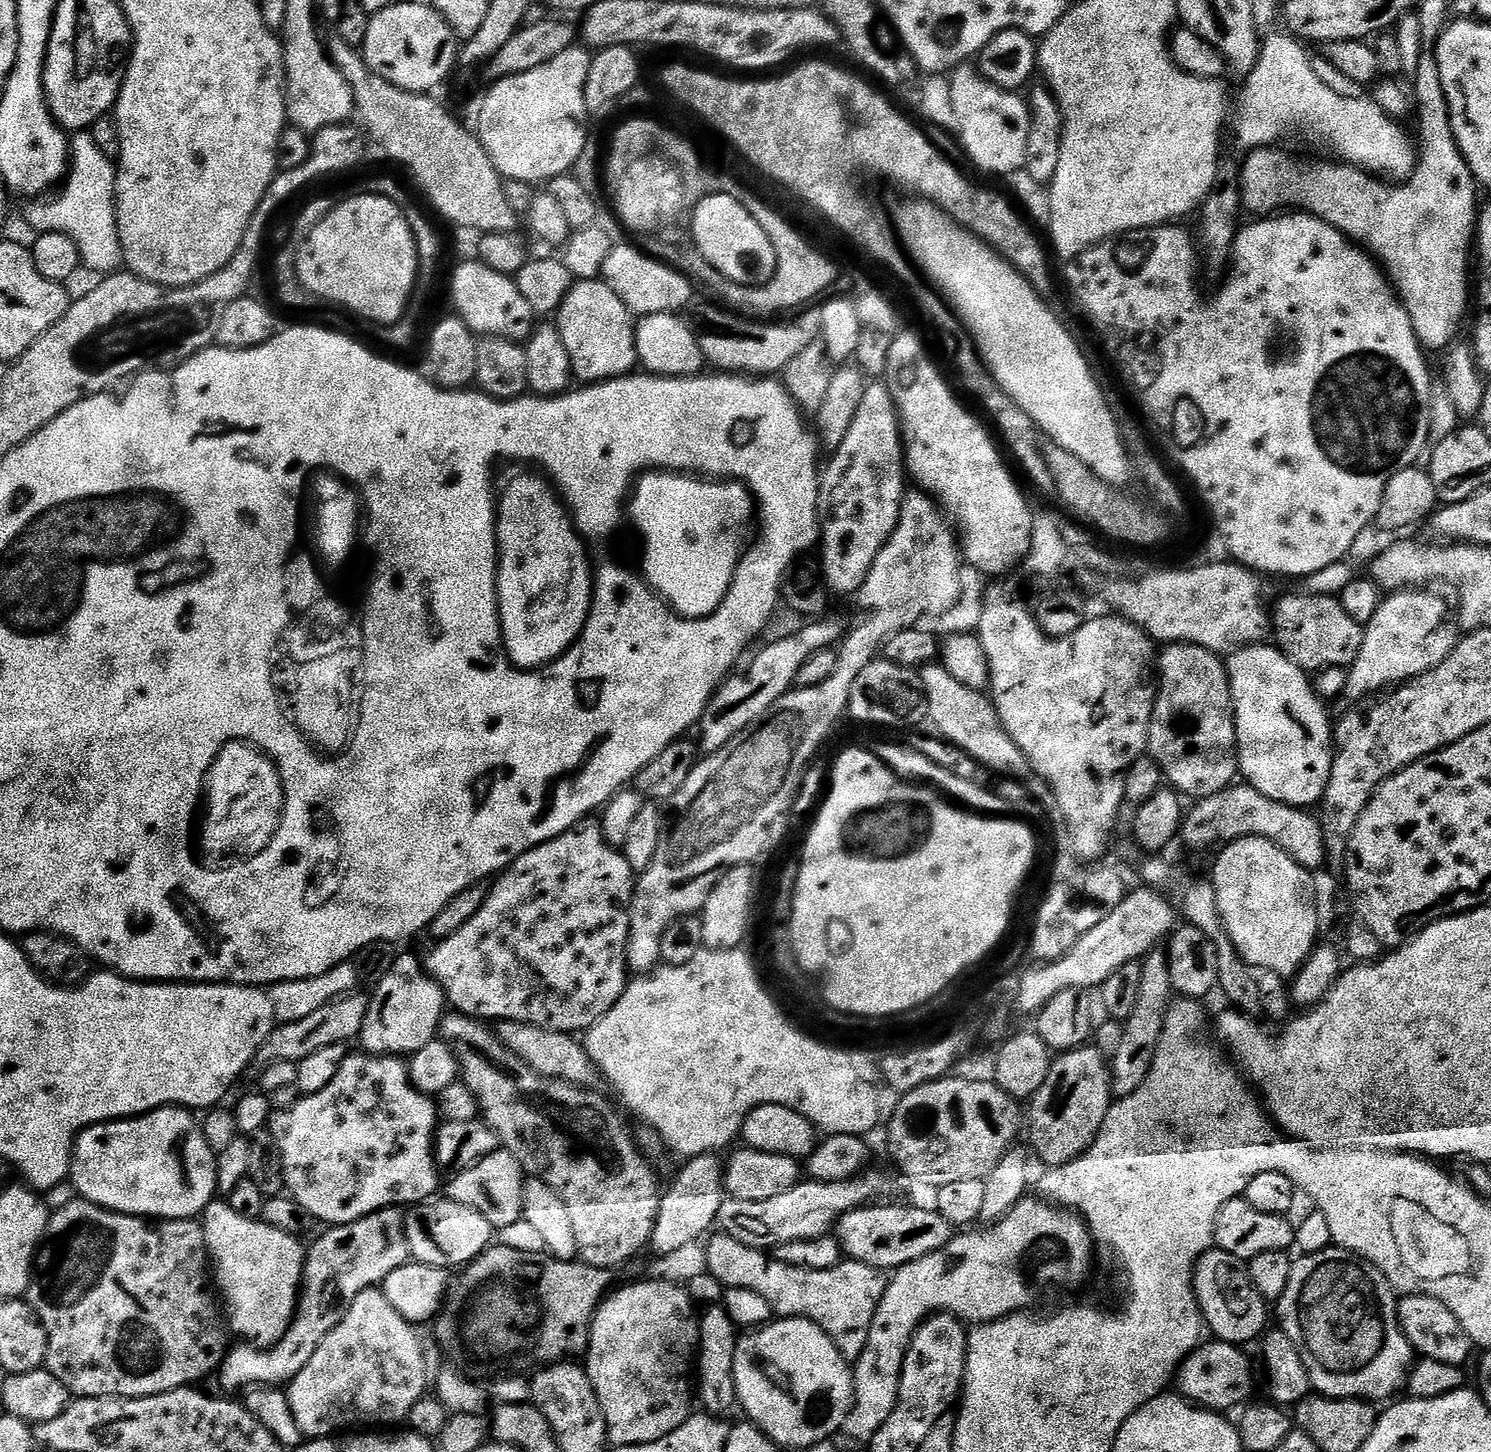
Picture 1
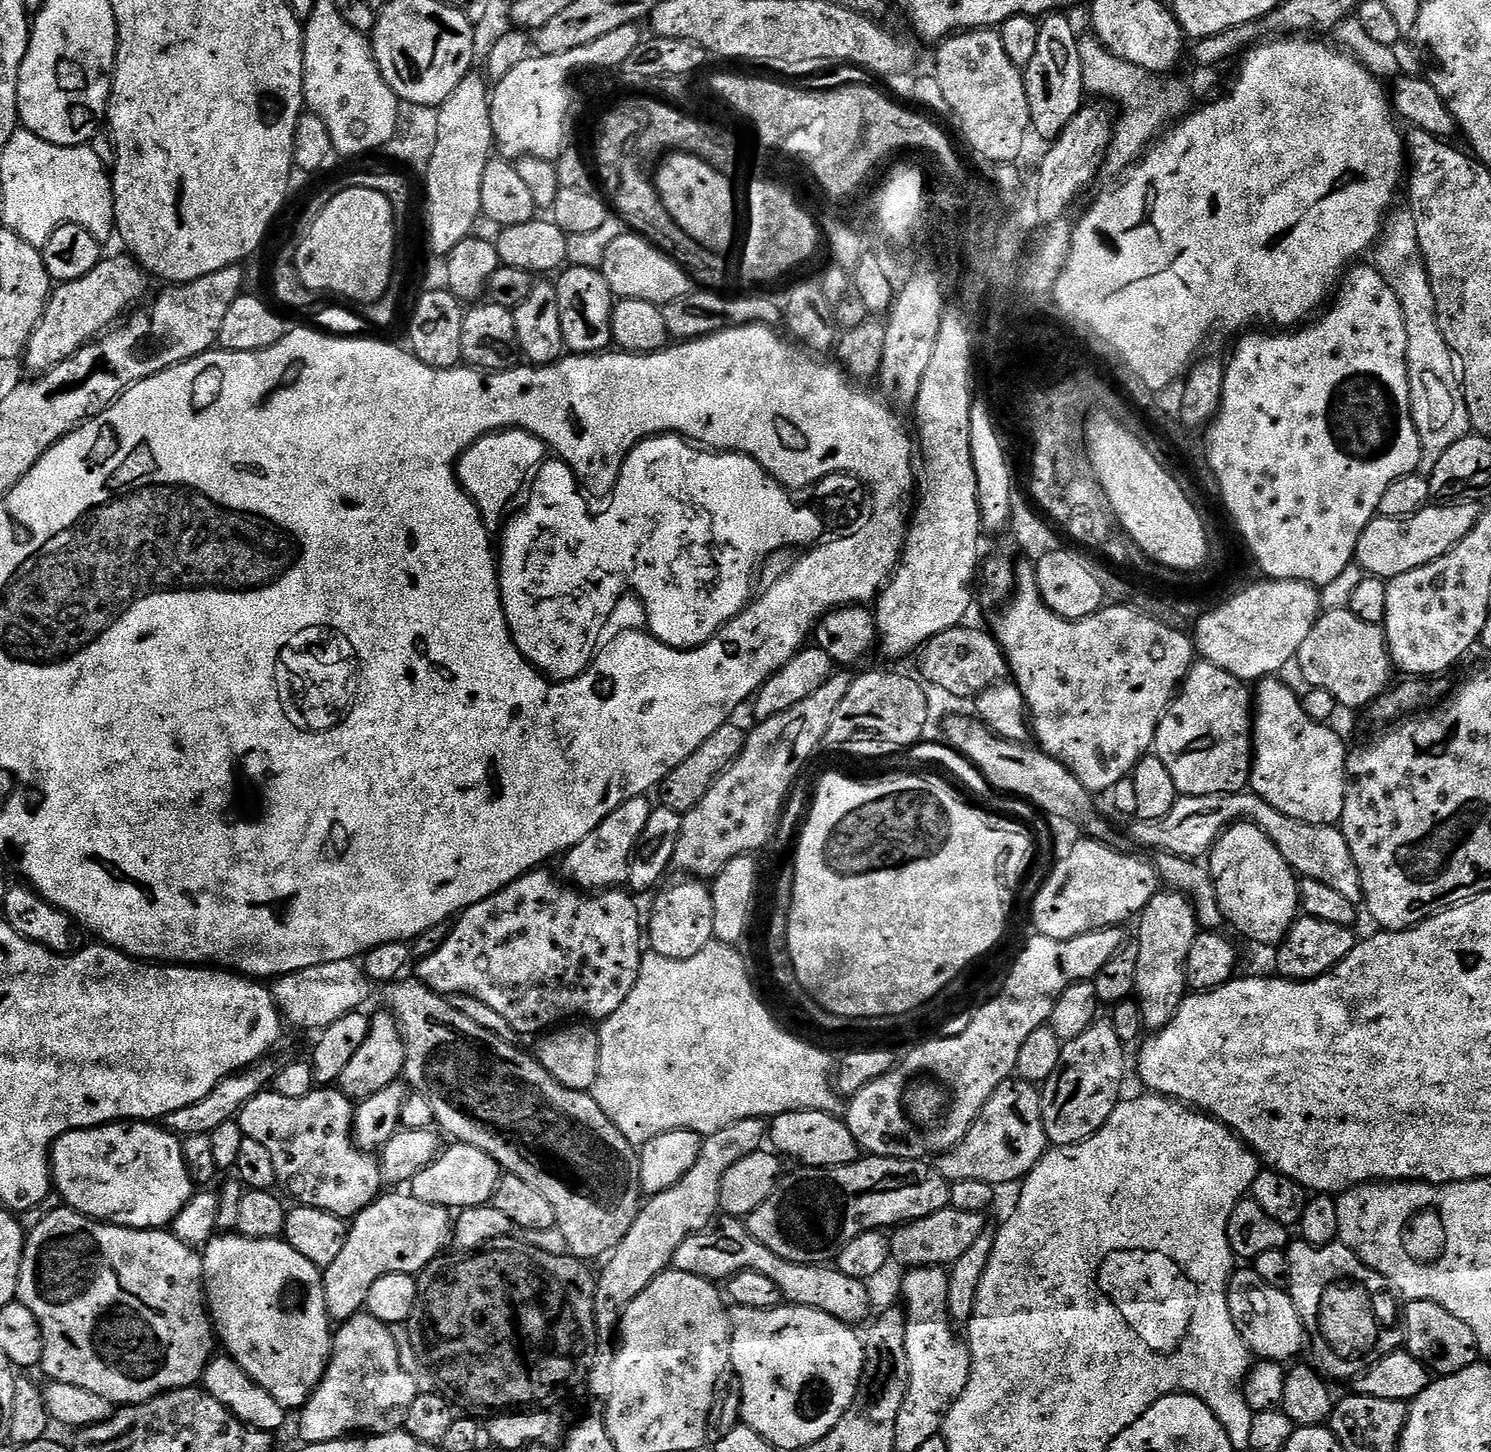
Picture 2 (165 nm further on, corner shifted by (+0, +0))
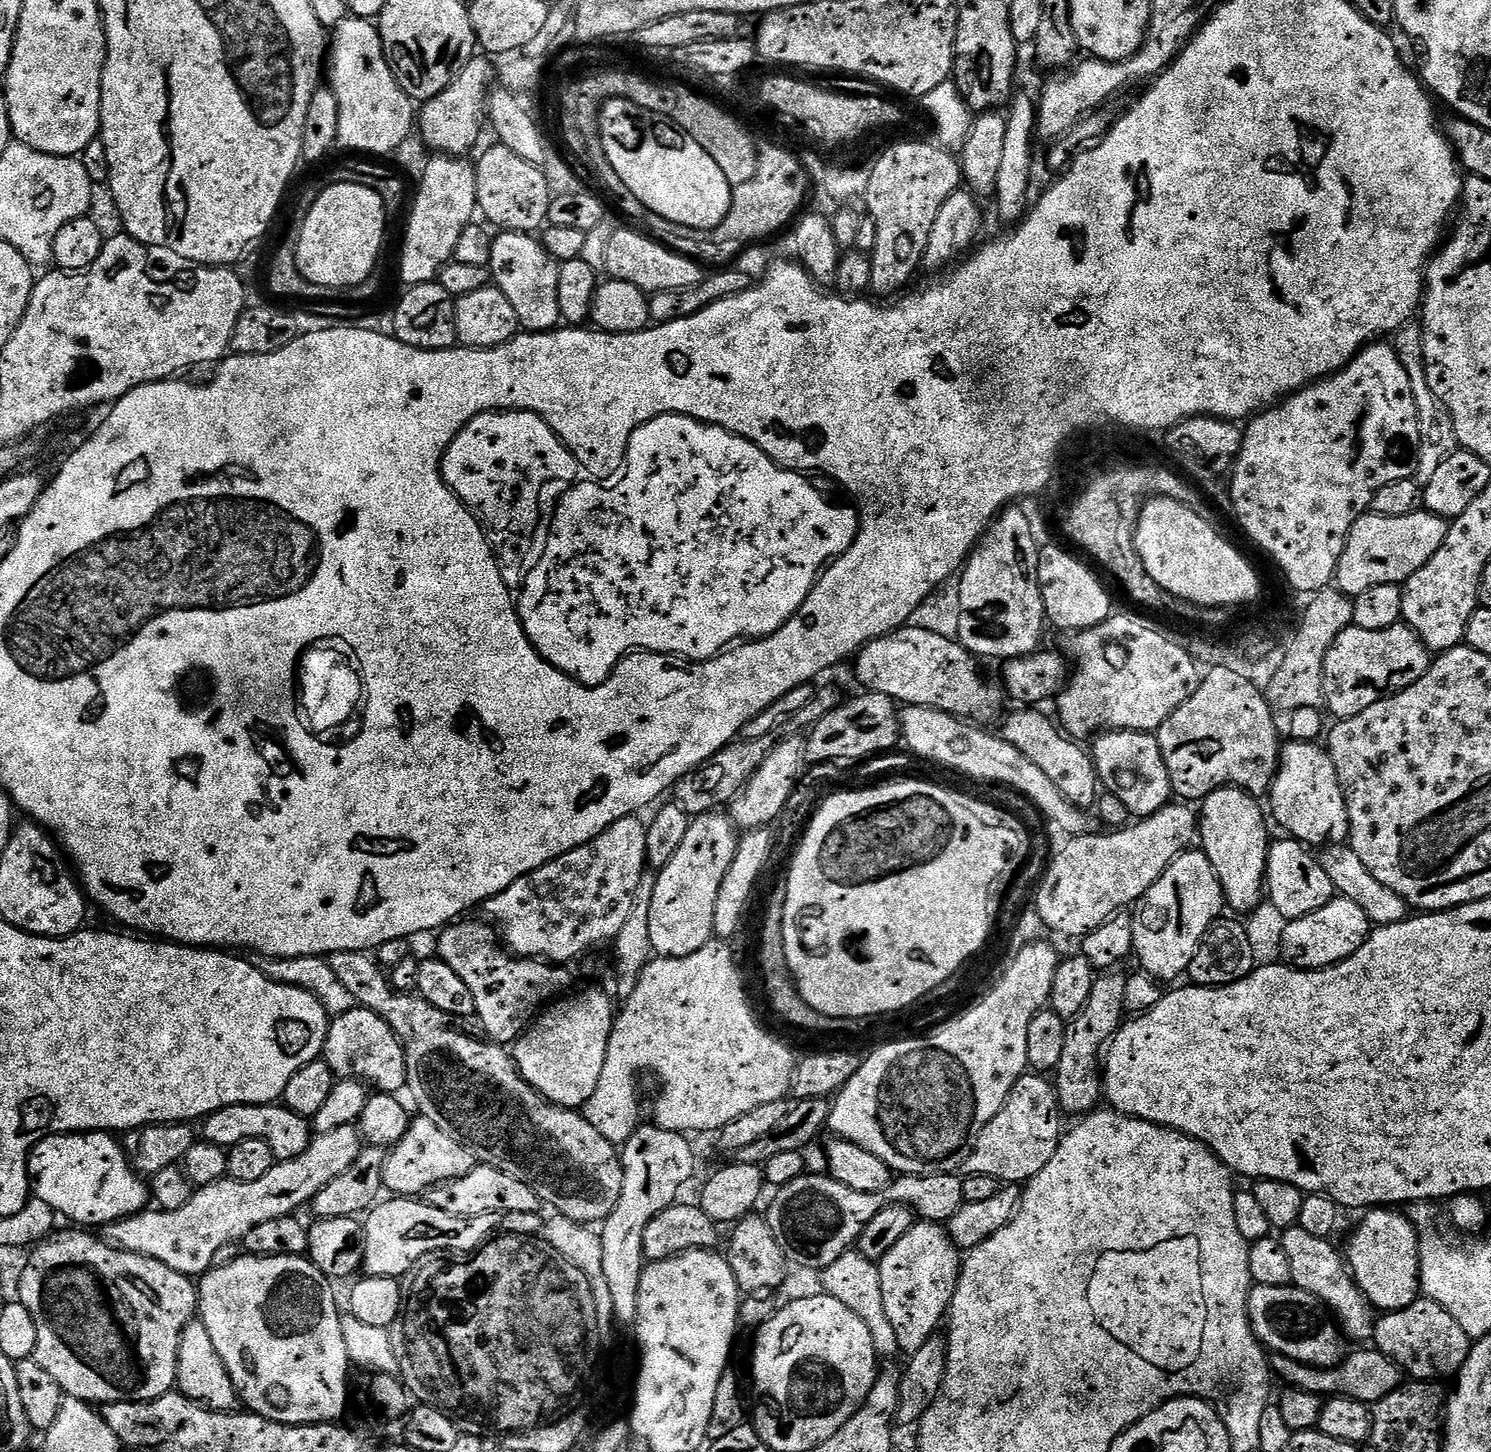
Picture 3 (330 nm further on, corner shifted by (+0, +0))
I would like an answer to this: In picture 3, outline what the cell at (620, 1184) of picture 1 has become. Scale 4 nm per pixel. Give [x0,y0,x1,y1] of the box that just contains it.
[327,952,624,1226]

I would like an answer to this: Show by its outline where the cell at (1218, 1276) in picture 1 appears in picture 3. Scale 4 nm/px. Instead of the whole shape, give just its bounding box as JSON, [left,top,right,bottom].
[1248,1285,1346,1368]

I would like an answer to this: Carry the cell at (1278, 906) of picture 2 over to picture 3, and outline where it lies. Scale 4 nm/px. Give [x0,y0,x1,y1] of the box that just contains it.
[1198,788,1268,914]

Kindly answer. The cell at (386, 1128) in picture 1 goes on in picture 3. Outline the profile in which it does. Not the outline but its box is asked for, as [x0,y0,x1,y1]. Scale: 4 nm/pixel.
[202,1102,314,1161]

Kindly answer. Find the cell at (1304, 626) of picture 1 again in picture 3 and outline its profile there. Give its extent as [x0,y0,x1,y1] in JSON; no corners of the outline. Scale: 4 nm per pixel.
[1324,622,1433,721]

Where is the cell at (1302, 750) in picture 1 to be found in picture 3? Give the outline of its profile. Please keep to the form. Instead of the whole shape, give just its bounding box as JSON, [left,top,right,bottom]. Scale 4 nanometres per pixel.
[1270,750,1348,846]

